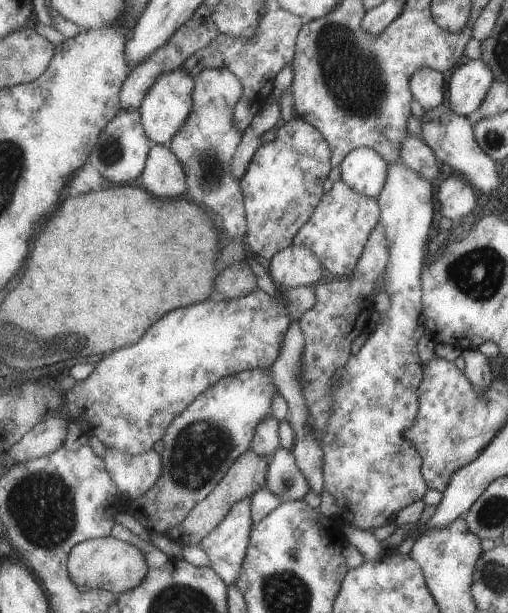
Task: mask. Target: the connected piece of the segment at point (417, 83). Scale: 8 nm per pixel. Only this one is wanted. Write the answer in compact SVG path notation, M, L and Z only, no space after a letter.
M421 67L412 73L410 91L424 110L432 109L444 101L442 72L434 68Z

